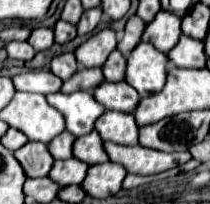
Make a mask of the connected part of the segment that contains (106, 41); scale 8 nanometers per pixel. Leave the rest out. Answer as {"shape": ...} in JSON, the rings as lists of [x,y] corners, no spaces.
{"shape":[[[99,30],[75,50],[75,56],[85,68],[101,68],[107,62],[109,54],[117,50],[117,42],[119,40],[115,30]]]}

